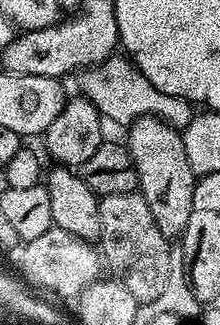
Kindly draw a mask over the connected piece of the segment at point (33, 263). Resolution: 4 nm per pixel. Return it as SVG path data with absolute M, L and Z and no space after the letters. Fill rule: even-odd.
M52 227L40 238L25 241L22 252L22 270L27 285L47 288L50 292L59 292L62 296L77 297L89 284L93 284L104 272L104 260L99 249L91 241L81 240L68 230Z

